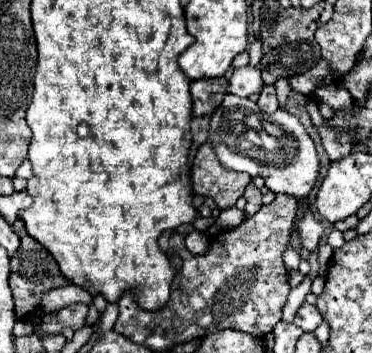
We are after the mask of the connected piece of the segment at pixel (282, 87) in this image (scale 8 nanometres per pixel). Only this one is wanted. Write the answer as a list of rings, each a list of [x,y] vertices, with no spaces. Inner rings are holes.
[[[279,79],[279,81],[275,83],[275,89],[277,89],[279,105],[285,107],[285,101],[287,101],[287,97],[289,97],[289,93],[291,93],[291,85],[287,83],[287,79]]]

